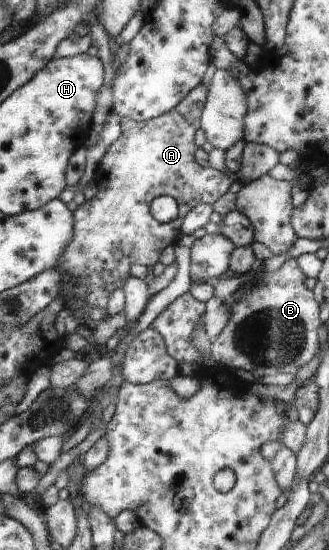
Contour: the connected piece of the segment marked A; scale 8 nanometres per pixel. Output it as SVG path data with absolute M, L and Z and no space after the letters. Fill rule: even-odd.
M198 84L176 108L152 120L137 122L119 118L121 135L106 148L94 177L98 191L73 211L74 237L60 263L53 267L61 277L64 307L71 309L84 325L93 327L107 319L109 295L122 288L131 276L129 253L148 255L142 261L146 265L150 259L156 263L164 249L176 243L184 215L198 203L212 205L228 191L232 183L228 175L222 181L220 171L204 169L194 161L194 133L207 99L207 87ZM160 195L174 197L178 205L178 216L167 223L158 222L150 213L151 201ZM112 245L119 249L122 259L112 257Z

